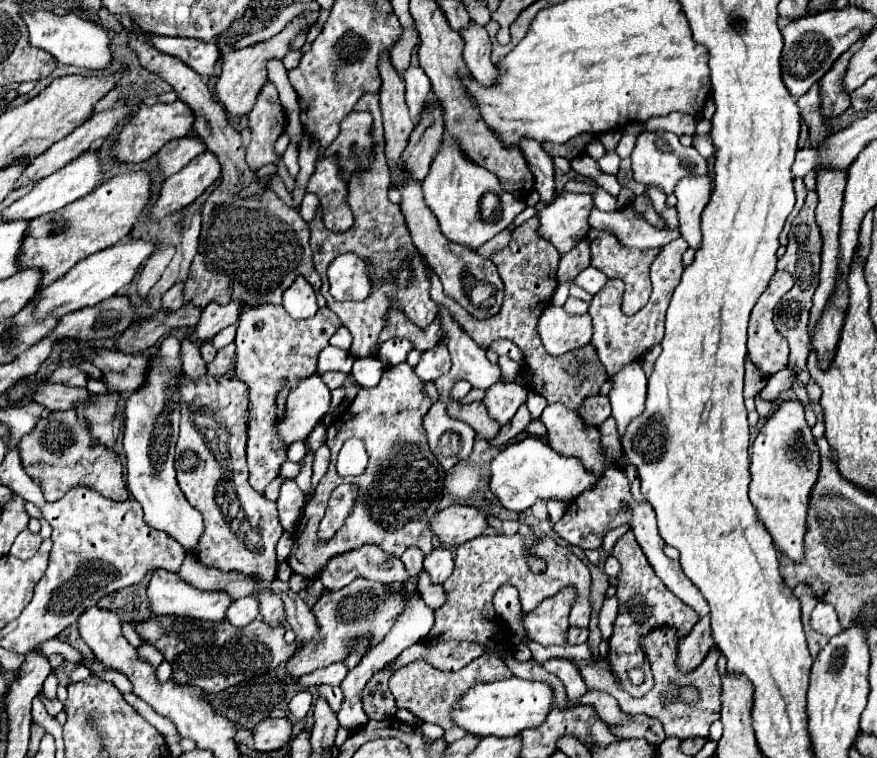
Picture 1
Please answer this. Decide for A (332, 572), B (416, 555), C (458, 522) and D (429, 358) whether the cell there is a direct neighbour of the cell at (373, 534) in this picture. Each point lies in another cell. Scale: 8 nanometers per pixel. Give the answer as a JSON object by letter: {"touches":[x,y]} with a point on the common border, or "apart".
{"A":{"touches":[360,546]},"B":{"touches":[414,545]},"C":{"touches":[430,522]},"D":{"touches":[418,376]}}

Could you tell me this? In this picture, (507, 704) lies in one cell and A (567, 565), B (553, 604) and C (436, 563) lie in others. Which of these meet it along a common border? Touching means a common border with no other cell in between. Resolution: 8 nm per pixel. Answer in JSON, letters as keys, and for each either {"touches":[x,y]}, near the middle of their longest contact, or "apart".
{"A":{"touches":[469,689]},"B":"apart","C":"apart"}

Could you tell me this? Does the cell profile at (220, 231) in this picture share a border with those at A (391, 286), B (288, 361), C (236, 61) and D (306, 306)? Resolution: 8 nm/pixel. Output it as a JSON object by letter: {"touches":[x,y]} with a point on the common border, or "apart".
{"A":{"touches":[312,257]},"B":{"touches":[263,303]},"C":{"touches":[221,104]},"D":{"touches":[293,281]}}

